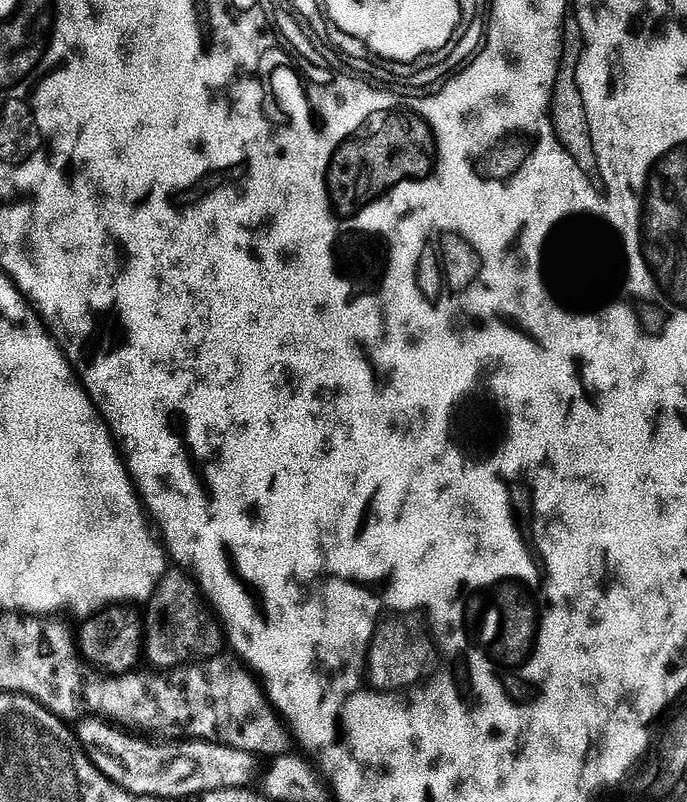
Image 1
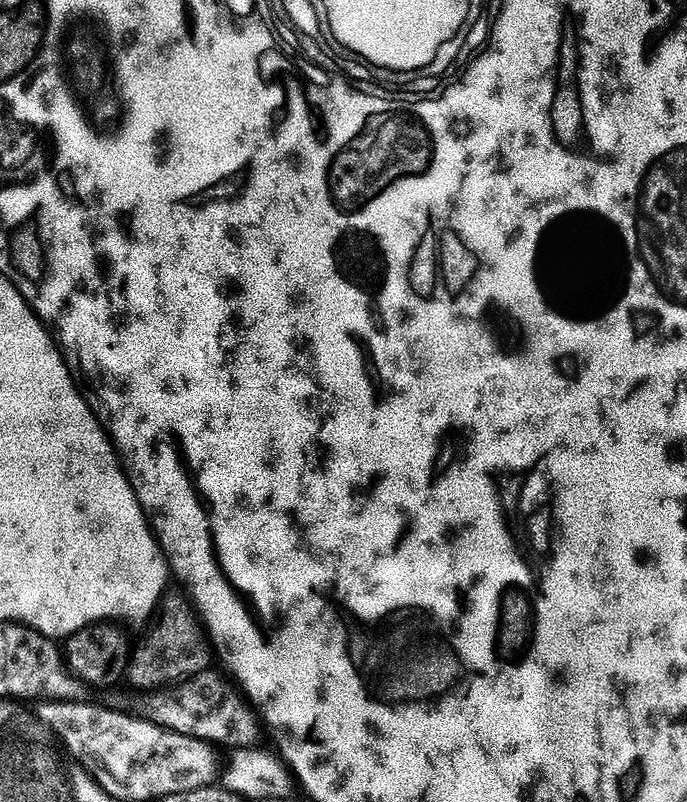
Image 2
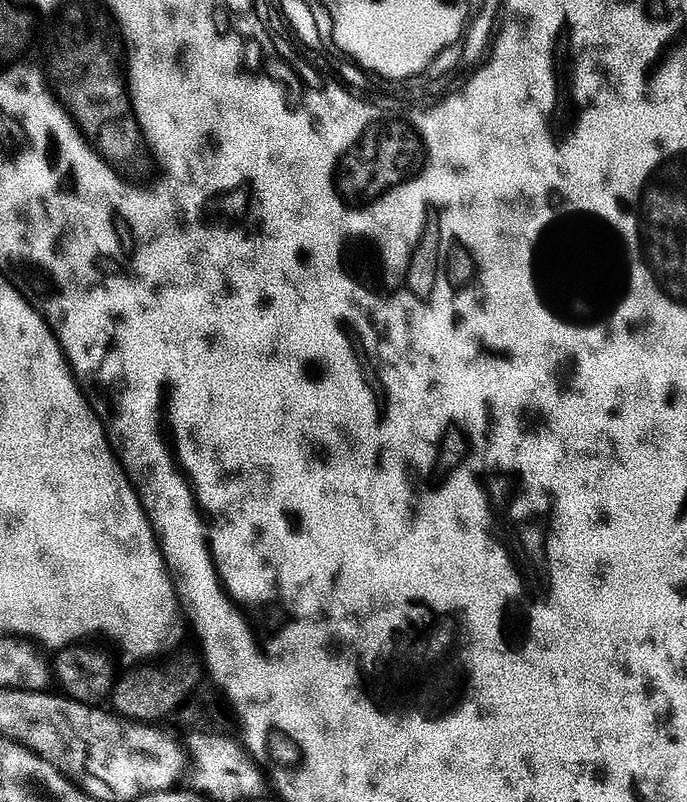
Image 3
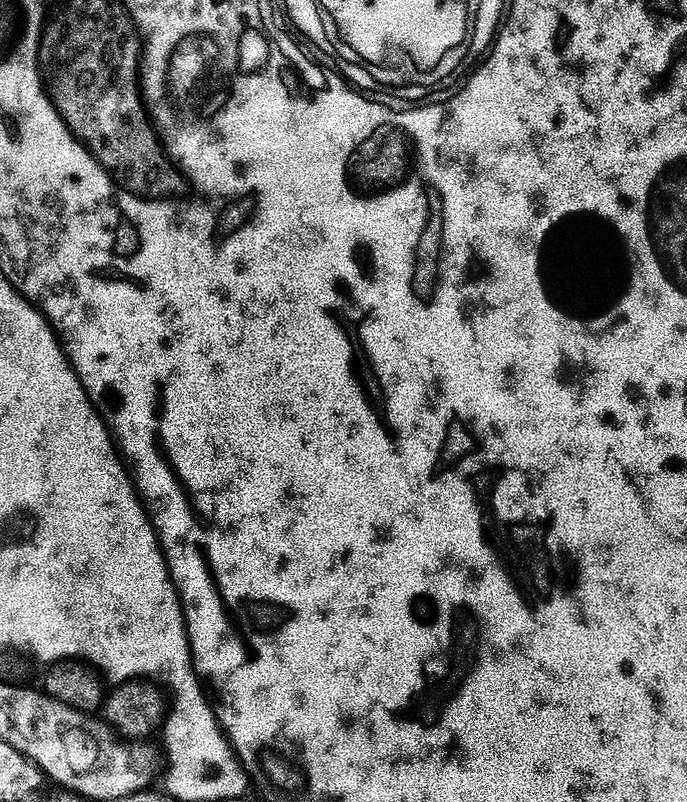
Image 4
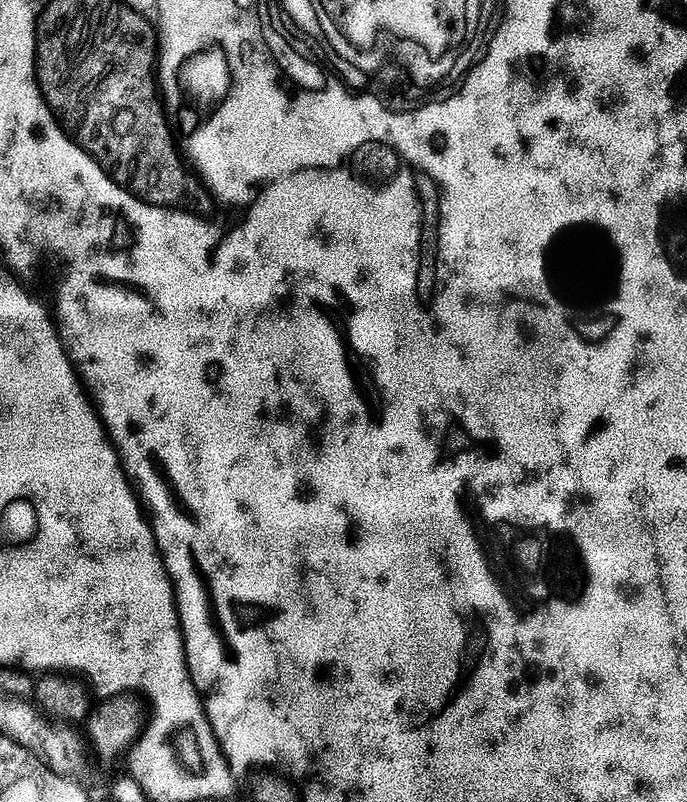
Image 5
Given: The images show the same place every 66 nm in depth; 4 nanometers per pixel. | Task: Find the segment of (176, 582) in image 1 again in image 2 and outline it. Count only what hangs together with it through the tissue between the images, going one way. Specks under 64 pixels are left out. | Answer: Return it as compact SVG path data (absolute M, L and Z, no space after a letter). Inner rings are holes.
M169 595L160 612L160 625L153 630L148 645L141 652L131 653L126 684L148 692L151 688L180 686L198 674L209 671L214 664L212 641L193 605L183 595Z

